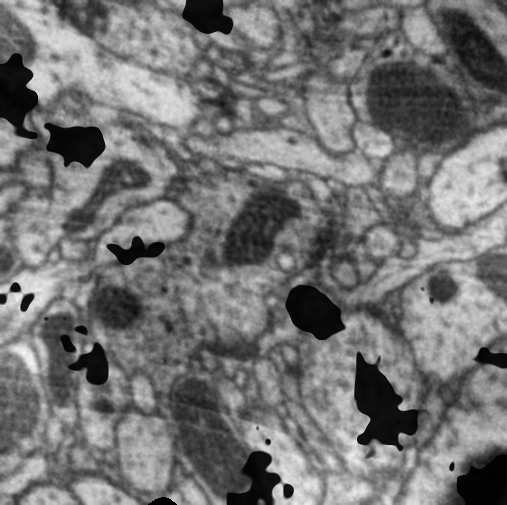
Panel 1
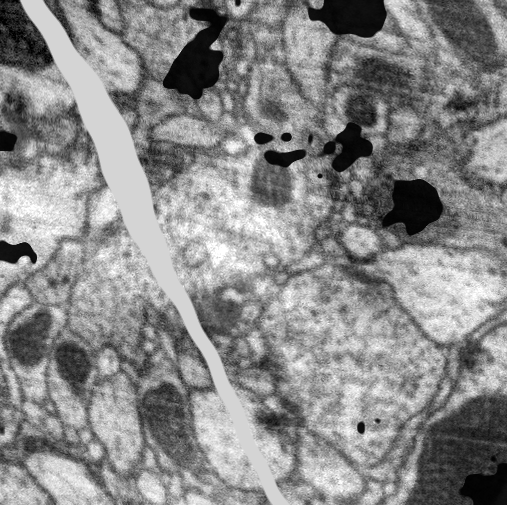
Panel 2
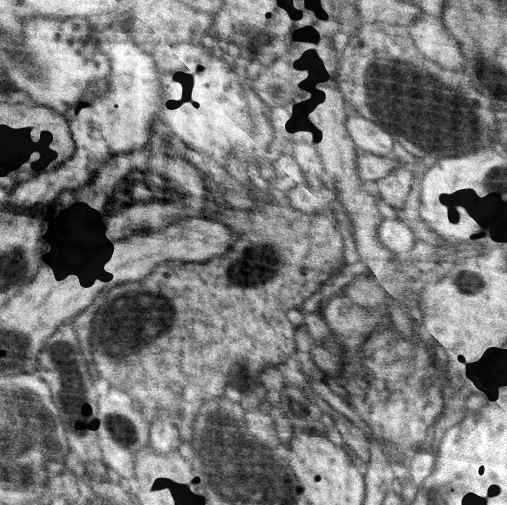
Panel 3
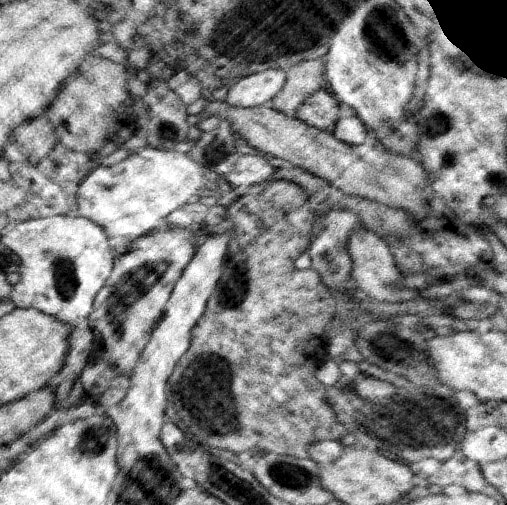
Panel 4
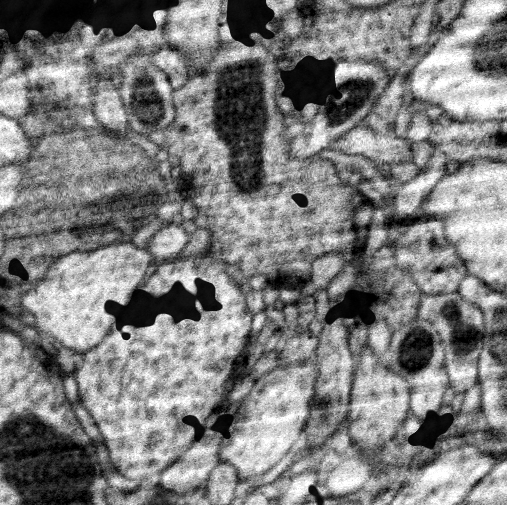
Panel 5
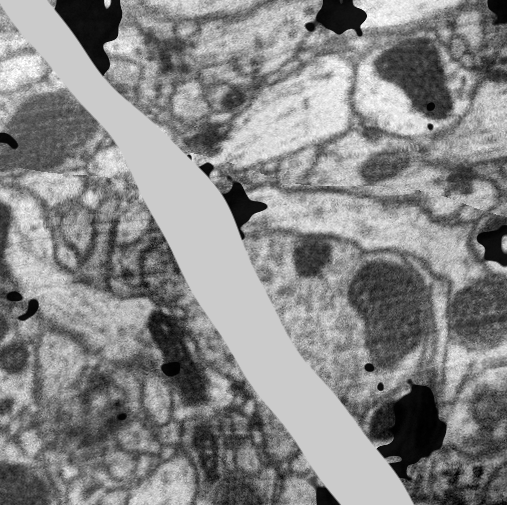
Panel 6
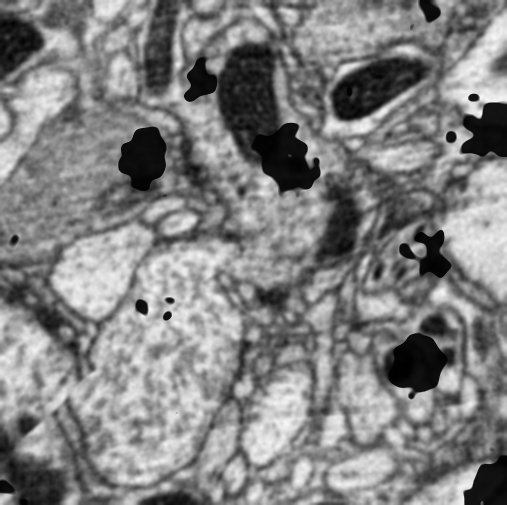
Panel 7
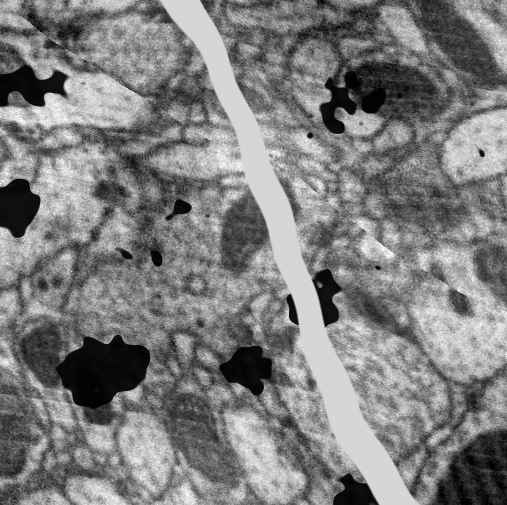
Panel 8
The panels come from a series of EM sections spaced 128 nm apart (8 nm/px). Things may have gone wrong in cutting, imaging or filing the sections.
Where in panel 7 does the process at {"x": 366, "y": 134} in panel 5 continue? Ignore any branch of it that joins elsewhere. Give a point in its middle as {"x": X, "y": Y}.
{"x": 403, "y": 159}

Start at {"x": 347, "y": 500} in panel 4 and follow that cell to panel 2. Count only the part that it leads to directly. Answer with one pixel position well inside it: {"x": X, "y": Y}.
{"x": 115, "y": 420}

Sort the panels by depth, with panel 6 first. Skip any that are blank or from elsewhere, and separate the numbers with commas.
6, 4, 3, 1, 8, 2, 5, 7

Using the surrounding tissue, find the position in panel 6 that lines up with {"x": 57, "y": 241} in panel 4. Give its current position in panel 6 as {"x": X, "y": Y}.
{"x": 407, "y": 69}

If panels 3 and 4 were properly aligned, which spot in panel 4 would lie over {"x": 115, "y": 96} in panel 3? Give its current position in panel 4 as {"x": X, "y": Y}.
{"x": 45, "y": 270}

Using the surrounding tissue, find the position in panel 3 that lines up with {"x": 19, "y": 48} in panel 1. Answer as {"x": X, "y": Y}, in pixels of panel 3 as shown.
{"x": 45, "y": 76}

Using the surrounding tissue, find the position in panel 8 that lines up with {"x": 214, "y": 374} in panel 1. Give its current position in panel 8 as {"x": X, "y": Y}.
{"x": 210, "y": 392}

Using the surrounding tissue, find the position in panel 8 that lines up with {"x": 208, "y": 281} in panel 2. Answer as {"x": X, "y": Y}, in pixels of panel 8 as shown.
{"x": 203, "y": 304}

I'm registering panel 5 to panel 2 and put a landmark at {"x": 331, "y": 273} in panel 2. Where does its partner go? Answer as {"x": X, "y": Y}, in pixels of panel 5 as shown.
{"x": 183, "y": 275}

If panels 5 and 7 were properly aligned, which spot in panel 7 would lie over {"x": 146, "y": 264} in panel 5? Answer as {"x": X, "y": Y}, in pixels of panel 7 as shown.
{"x": 147, "y": 244}

